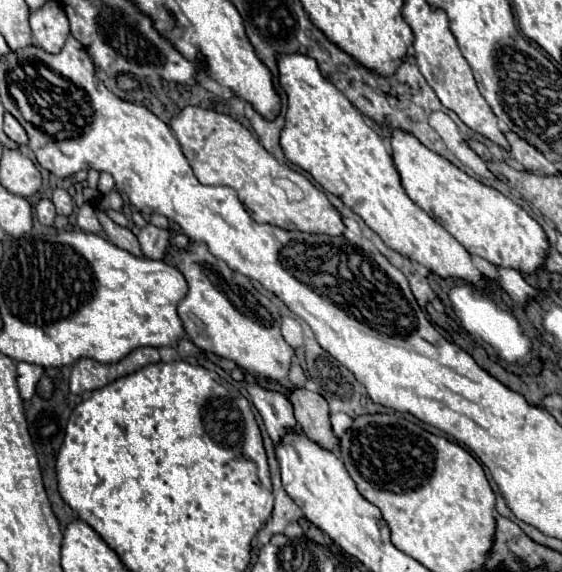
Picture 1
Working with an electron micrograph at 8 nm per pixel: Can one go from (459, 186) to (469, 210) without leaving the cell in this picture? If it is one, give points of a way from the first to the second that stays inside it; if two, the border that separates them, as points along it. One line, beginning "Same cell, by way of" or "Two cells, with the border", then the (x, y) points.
Same cell, by way of (472, 196)

